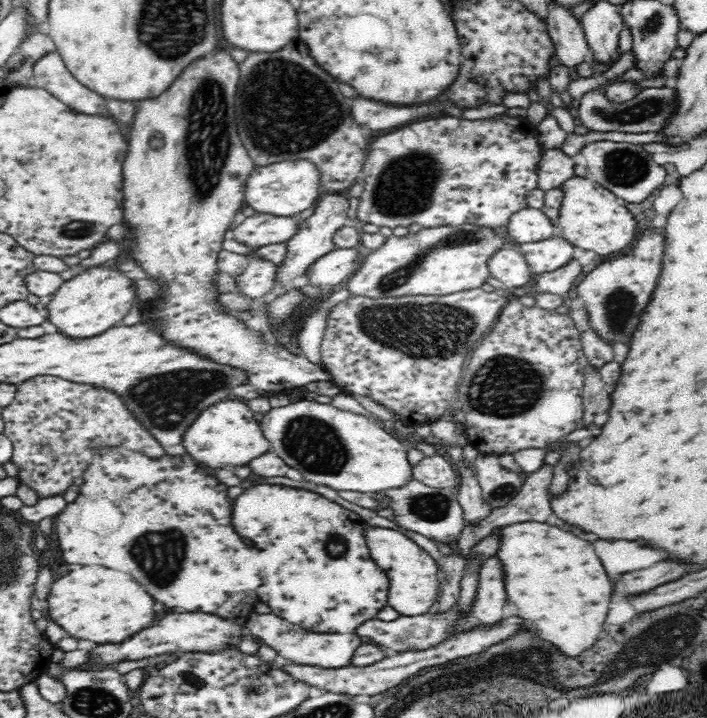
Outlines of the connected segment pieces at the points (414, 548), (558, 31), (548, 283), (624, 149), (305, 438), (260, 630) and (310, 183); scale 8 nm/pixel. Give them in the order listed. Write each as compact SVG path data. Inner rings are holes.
M368 525L363 533L370 558L388 576L387 604L404 616L428 613L441 593L439 563L410 537L396 530Z
M556 3L549 4L547 31L555 46L559 61L572 68L571 76L576 78L576 64L588 60L592 56L591 48L584 39L581 22L566 7Z
M572 258L564 266L552 270L552 272L542 273L536 278L536 286L527 290L529 294L534 292L552 292L558 295L566 295L572 288L574 280L582 272L580 261Z
M593 141L583 146L575 159L587 169L590 178L626 203L641 203L664 185L666 169L655 161L653 153L646 151L640 144Z
M300 397L286 406L272 407L259 423L263 435L270 441L270 450L286 465L296 468L304 480L310 480L314 484L324 484L334 490L371 493L382 492L388 488L400 488L413 477L412 465L408 463L404 446L398 439L371 419L338 409L330 403L318 403Z
M256 612L249 614L245 626L249 635L255 636L264 645L272 647L281 661L290 661L302 666L318 666L322 669L349 666L350 658L356 648L364 644L362 637L355 632L344 634L310 632L286 622L275 614L256 614Z
M308 160L275 162L268 166L256 166L250 173L245 187L245 201L256 214L292 217L317 204L323 192L319 190L320 171Z

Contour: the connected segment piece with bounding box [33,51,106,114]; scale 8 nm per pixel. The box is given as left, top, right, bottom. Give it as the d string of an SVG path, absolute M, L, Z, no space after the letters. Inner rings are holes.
M57 51L45 54L33 66L35 86L54 94L66 106L82 114L106 114L106 100L82 86L67 69Z

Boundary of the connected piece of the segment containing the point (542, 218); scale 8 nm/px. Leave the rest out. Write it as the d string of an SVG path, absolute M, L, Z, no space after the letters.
M528 207L512 214L506 227L507 234L518 244L546 240L557 234L557 226L540 209Z

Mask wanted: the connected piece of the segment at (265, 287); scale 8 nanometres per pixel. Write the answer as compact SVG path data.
M259 257L250 259L246 270L235 277L238 291L252 299L264 296L276 282L278 267L280 265Z

